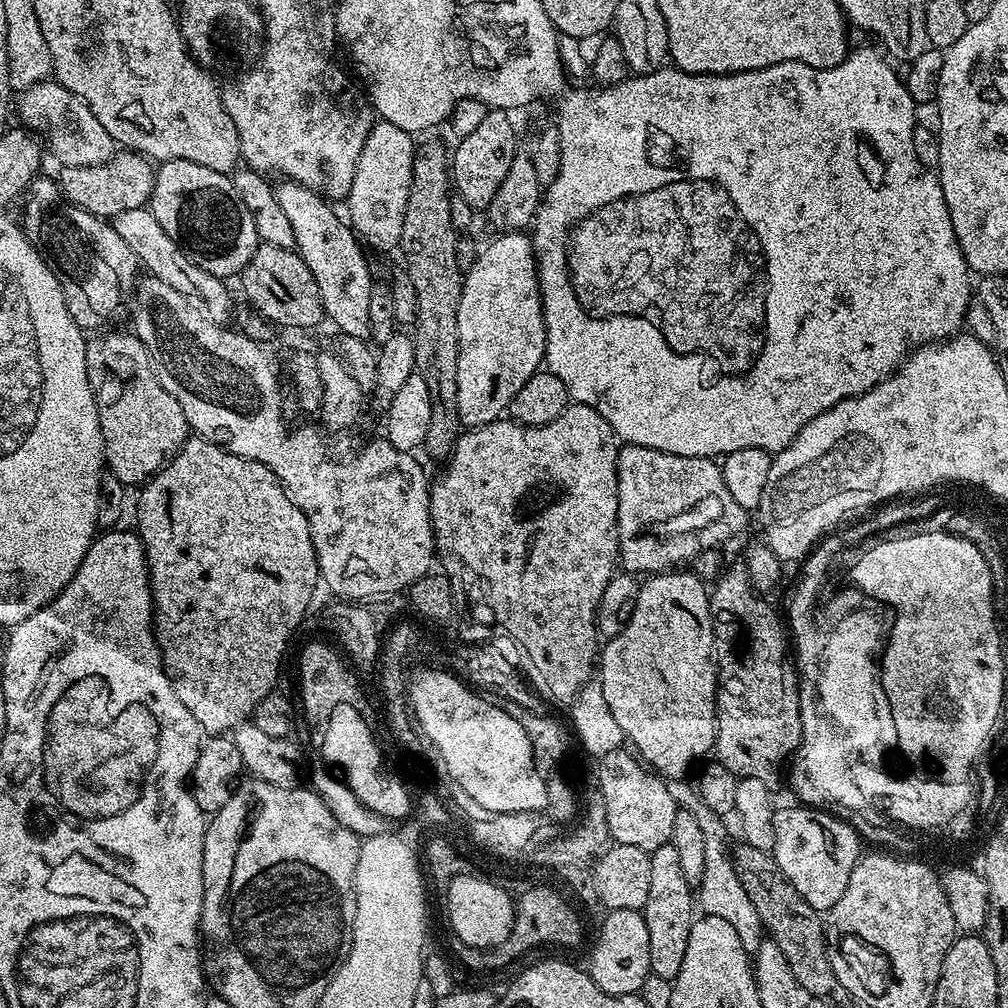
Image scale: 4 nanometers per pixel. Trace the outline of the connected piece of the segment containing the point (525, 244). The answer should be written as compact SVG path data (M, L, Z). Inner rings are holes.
M508 230L497 240L492 240L484 248L484 253L473 262L467 265L463 273L464 285L462 286L462 298L458 302L458 392L456 402L458 404L458 414L460 415L461 425L465 429L480 428L484 424L492 424L501 419L511 409L512 400L530 382L534 373L541 371L544 364L544 347L546 346L546 326L544 325L544 307L540 301L540 280L536 277L536 255L532 252L532 241L523 231Z

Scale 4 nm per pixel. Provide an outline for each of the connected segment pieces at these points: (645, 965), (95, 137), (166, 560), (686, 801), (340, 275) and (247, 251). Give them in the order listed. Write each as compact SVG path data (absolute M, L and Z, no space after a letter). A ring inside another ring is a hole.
M611 910L598 925L600 933L592 948L592 981L611 996L630 996L639 993L646 982L650 966L650 930L646 930L643 911Z
M55 80L35 84L17 99L19 123L40 135L64 168L100 165L112 159L116 152L115 140L107 134L102 122L94 117L90 108Z
M189 438L184 441L180 451L139 489L140 501L136 504L135 531L144 544L144 558L148 568L148 582L152 588L152 606L154 609L154 631L156 645L160 648L160 657L164 660L164 672L178 694L178 702L194 714L201 729L208 734L228 734L239 724L245 723L264 698L274 692L276 679L280 676L280 663L284 660L284 651L296 632L296 627L304 620L308 607L312 604L312 595L320 580L320 567L316 564L316 551L310 538L310 526L290 502L286 490L282 490L280 481L262 462L247 460L225 452L209 440Z
M670 778L665 781L670 796L674 798L681 811L688 811L697 819L701 827L702 838L705 839L705 865L702 870L702 882L696 892L699 909L707 916L718 917L729 922L738 933L742 946L749 954L754 954L764 939L763 924L758 916L758 910L750 902L750 898L738 881L737 870L731 857L730 838L725 817L713 812L702 800L697 787L684 778ZM701 906L701 908L700 908Z
M284 178L279 182L281 184L275 185L278 206L282 206L290 227L294 229L295 251L299 252L302 262L310 266L314 282L318 282L318 294L322 294L325 317L329 321L333 320L345 336L367 337L374 277L368 269L361 241L343 219L340 221L332 213L333 205L320 193L302 186L297 180Z
M166 160L163 161L155 169L156 181L154 182L154 190L152 191L152 199L150 201L150 211L154 214L154 218L158 218L158 226L162 226L162 230L166 230L166 234L170 234L170 238L174 238L174 242L178 247L191 258L195 264L202 266L202 270L206 270L210 274L221 278L239 277L240 273L250 262L250 258L254 254L256 245L260 243L258 234L256 233L256 219L252 217L251 210L246 206L246 202L242 202L242 198L238 194L238 190L232 184L231 175L219 172L218 170L210 170L206 166L198 166L198 162L186 162L185 160Z

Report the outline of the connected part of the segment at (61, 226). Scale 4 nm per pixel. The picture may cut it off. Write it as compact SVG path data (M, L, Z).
M55 179L33 180L26 189L23 204L24 236L48 261L49 268L58 278L74 322L81 330L103 329L108 315L123 302L124 287L137 279L136 255L130 246L126 246L126 242L122 242L122 238L118 238L107 219L65 202Z

